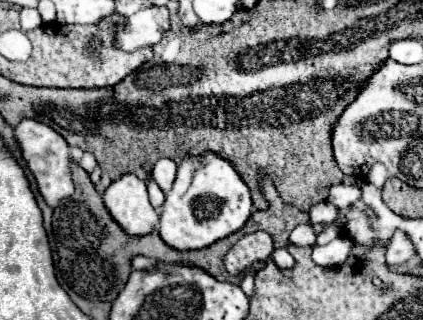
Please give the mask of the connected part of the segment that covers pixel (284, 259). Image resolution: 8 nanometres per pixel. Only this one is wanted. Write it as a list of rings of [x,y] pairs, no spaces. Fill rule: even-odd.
[[[276,249],[276,251],[272,253],[272,257],[274,257],[276,265],[282,267],[282,269],[290,269],[290,267],[294,265],[294,257],[292,257],[286,249]]]

